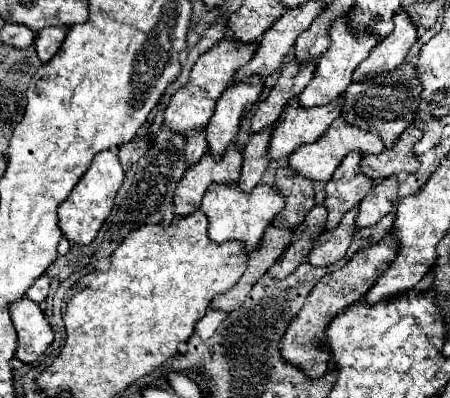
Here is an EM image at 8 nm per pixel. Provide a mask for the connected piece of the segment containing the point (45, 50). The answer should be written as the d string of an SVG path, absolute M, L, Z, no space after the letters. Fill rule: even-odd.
M47 27L47 29L37 33L35 49L37 49L37 55L43 63L51 61L51 57L59 51L67 31L69 31L69 27Z

